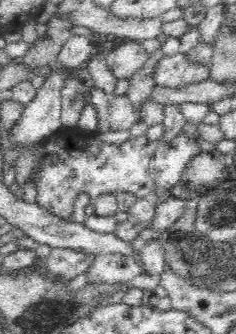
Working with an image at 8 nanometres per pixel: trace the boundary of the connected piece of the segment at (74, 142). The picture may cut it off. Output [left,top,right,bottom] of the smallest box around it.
[32,127,200,220]

